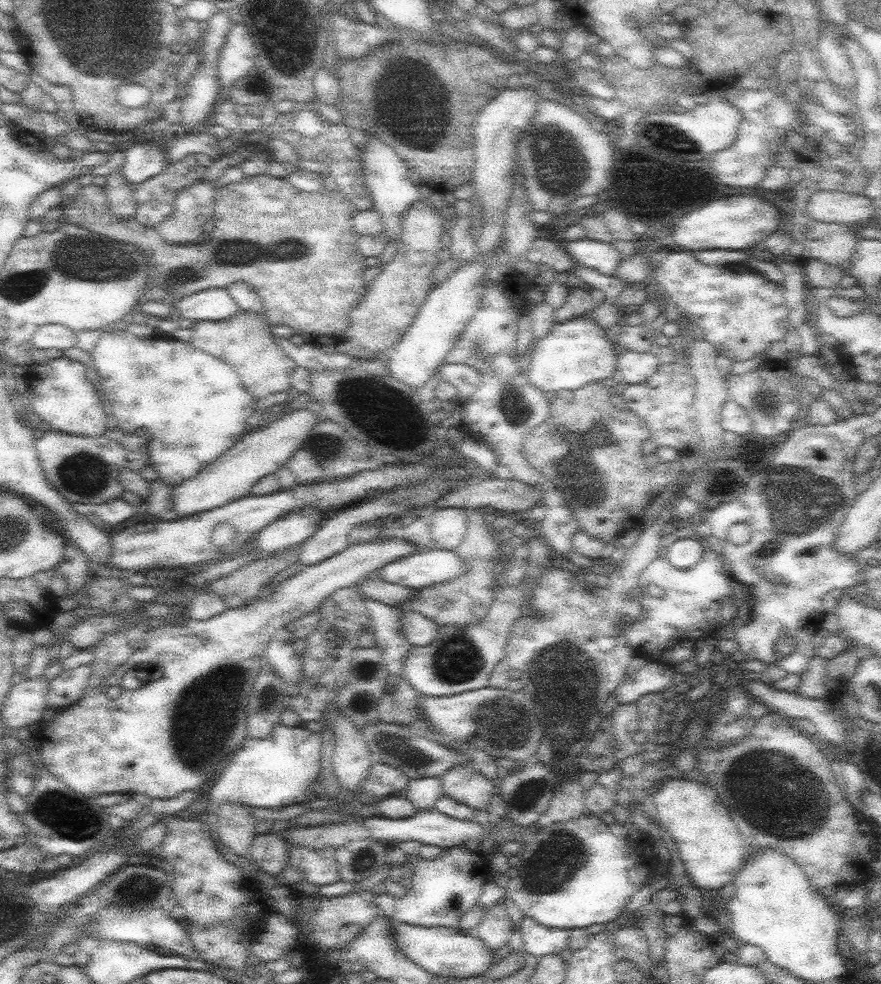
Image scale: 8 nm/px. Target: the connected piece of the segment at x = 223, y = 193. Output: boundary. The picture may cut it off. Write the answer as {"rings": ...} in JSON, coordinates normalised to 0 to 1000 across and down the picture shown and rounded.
{"rings":[[[308,179],[278,180],[277,183],[253,189],[244,197],[244,218],[234,242],[218,248],[213,256],[225,262],[209,262],[209,250],[188,247],[176,231],[167,231],[152,220],[146,223],[134,222],[125,212],[125,205],[116,188],[103,186],[94,189],[89,199],[72,212],[72,218],[79,228],[92,230],[109,238],[118,239],[129,245],[141,245],[154,249],[169,260],[171,272],[170,291],[190,293],[198,298],[195,308],[228,295],[258,293],[264,287],[284,288],[296,301],[303,328],[309,332],[329,331],[336,345],[342,348],[364,352],[380,352],[389,346],[389,339],[397,331],[397,318],[414,302],[413,275],[417,273],[414,260],[407,255],[409,239],[401,229],[406,211],[392,201],[386,192],[373,194],[365,190],[359,195],[334,193],[326,180]]]}

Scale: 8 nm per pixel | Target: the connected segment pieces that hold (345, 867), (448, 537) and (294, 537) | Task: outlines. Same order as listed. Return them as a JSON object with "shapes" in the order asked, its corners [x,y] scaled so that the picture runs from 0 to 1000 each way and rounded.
{"shapes":[[[[426,852],[396,856],[381,863],[386,896],[413,895],[439,878],[443,859]]],[[[518,515],[497,517],[488,525],[489,547],[494,558],[518,559],[531,541],[531,518]]],[[[347,513],[335,519],[329,519],[320,526],[306,530],[289,549],[291,559],[300,565],[306,565],[311,560],[342,555],[354,547],[362,539],[370,524],[367,518],[356,513]]]]}

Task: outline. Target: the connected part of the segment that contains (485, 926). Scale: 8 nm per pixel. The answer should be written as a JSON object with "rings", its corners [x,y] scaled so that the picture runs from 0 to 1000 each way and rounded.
{"rings":[[[571,913],[563,921],[554,923],[539,945],[545,955],[561,967],[577,960],[578,954],[583,950],[582,937],[575,927],[577,918],[572,916],[575,914]]]}

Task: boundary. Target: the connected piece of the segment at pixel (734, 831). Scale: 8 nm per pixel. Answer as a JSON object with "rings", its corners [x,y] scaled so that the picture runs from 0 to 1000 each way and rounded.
{"rings":[[[758,791],[746,803],[741,814],[746,821],[747,835],[765,851],[787,899],[799,907],[806,907],[832,896],[842,884],[842,878],[846,878],[847,862],[833,832],[806,796]]]}

